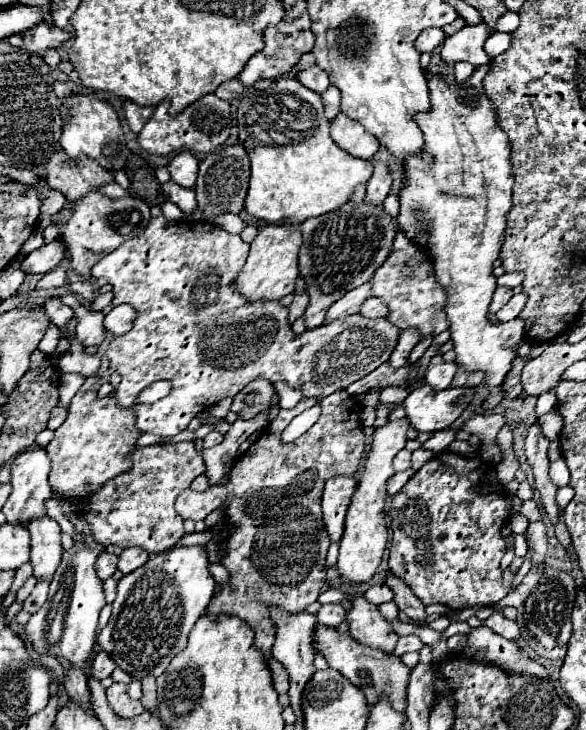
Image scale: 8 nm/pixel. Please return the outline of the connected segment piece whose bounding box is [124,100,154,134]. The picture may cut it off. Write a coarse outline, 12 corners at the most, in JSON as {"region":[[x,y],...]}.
{"region":[[124,102],[124,114],[132,132],[140,132],[154,106]]}

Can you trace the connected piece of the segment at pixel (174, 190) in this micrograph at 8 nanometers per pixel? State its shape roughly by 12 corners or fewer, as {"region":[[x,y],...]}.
{"region":[[176,182],[162,186],[162,192],[182,212],[192,214],[198,208],[194,190]]}

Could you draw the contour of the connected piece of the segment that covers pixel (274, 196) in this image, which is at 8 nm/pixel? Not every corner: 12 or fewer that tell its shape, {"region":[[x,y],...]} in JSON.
{"region":[[292,76],[238,104],[246,212],[302,224],[366,184]]}

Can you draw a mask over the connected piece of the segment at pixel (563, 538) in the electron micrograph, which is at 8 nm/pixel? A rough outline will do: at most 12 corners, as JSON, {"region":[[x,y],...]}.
{"region":[[560,518],[554,534],[562,548],[570,550],[570,532],[564,528]]}

